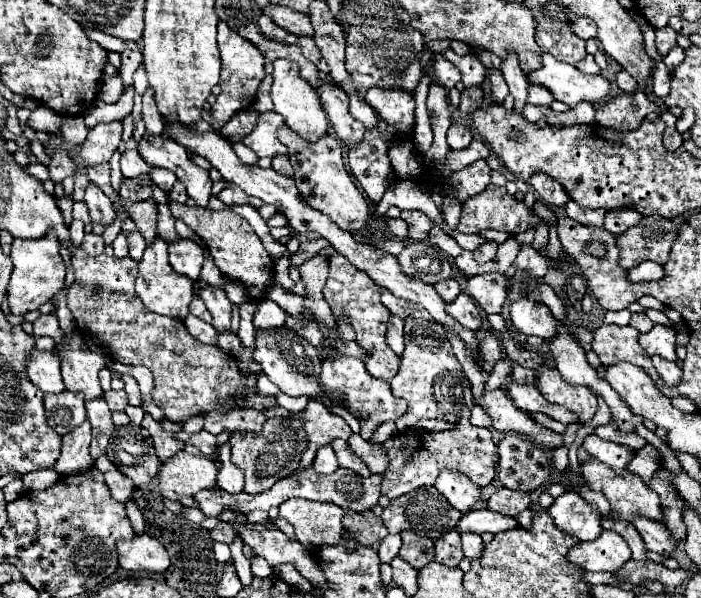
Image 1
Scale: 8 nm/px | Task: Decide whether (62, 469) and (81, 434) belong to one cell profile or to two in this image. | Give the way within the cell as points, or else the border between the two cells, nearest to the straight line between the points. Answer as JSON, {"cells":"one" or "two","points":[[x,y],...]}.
{"cells":"one","points":[[73,452]]}

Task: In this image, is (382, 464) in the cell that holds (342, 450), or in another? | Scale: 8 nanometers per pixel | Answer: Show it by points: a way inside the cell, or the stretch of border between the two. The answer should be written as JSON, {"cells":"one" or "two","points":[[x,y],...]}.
{"cells":"two","points":[[352,449],[364,461],[364,464],[368,466],[370,472],[372,472],[373,475]]}

